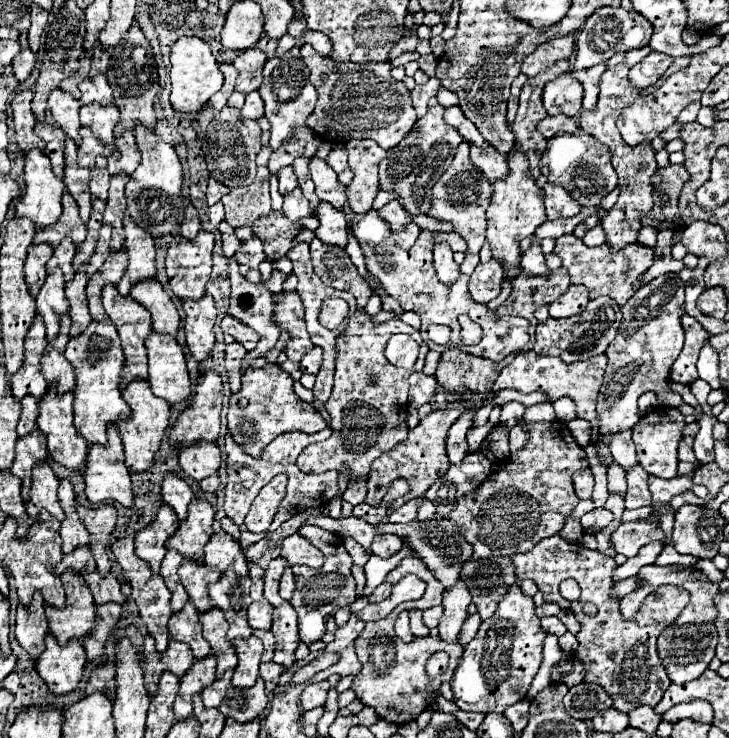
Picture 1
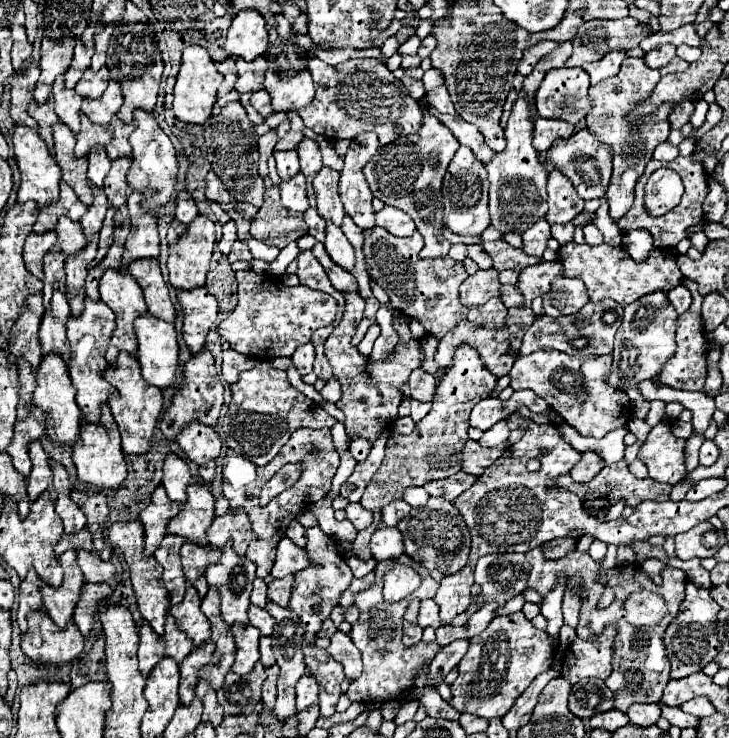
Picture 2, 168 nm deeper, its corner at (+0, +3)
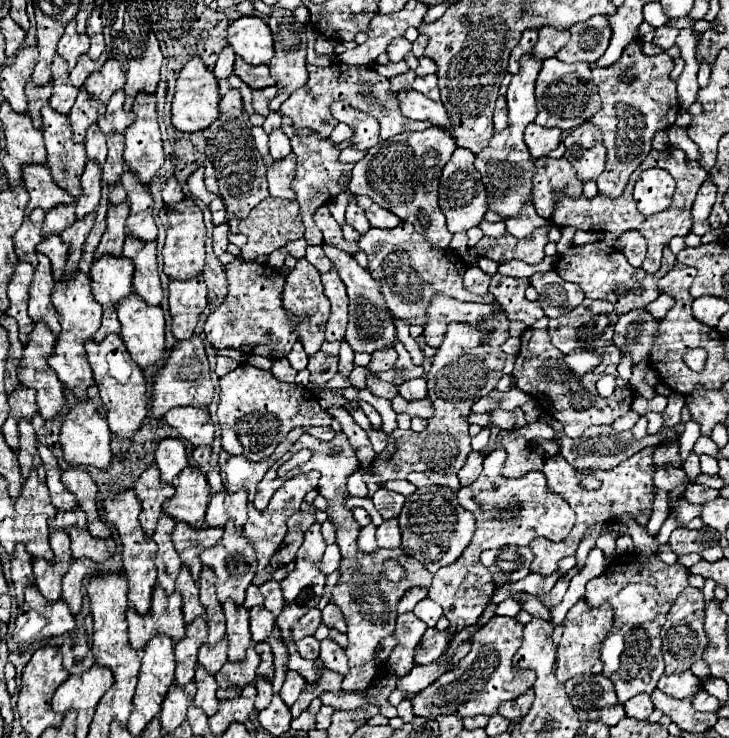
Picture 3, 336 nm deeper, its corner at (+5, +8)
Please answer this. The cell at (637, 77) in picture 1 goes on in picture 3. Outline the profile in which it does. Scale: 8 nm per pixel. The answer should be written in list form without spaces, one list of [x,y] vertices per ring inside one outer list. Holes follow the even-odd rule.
[[[661,26],[655,30],[655,38],[653,38],[653,44],[659,46],[661,50],[669,50],[673,44],[675,44],[675,38],[677,38],[679,30],[677,28],[667,28],[667,26]]]

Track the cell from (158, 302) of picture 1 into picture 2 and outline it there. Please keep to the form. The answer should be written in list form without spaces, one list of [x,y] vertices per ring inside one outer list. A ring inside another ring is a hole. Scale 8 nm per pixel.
[[[156,259],[132,261],[128,265],[128,273],[132,273],[136,277],[136,281],[140,283],[140,287],[144,291],[148,311],[158,319],[164,319],[164,321],[172,323],[174,317],[176,317],[176,311],[174,311],[174,305],[168,297],[168,287],[162,279],[158,261]]]

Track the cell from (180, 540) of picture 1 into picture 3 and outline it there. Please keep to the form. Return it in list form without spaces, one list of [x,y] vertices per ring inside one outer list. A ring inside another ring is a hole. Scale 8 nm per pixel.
[[[187,466],[175,482],[175,496],[163,504],[163,512],[175,522],[185,522],[193,528],[203,526],[205,508],[209,504],[209,486],[199,468]]]

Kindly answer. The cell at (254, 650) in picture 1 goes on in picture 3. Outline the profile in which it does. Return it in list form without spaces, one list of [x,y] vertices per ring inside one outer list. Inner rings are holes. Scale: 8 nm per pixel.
[[[233,600],[223,604],[223,612],[227,618],[227,640],[229,640],[229,660],[241,662],[245,660],[245,652],[251,646],[249,632],[249,612],[245,608],[237,608]]]

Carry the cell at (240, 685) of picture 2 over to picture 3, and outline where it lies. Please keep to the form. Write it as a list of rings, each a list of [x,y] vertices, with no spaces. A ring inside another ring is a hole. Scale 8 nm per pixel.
[[[249,648],[247,658],[243,662],[225,662],[223,668],[215,674],[217,684],[219,684],[217,698],[221,702],[239,698],[243,688],[247,684],[255,682],[257,666],[259,666],[259,656],[257,656],[257,652],[253,648]]]

